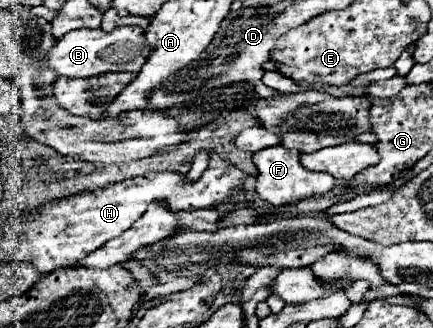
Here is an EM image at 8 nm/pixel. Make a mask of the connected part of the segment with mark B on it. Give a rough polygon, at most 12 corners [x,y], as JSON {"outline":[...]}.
{"outline":[[136,26],[72,30],[44,62],[68,78],[140,72]]}

